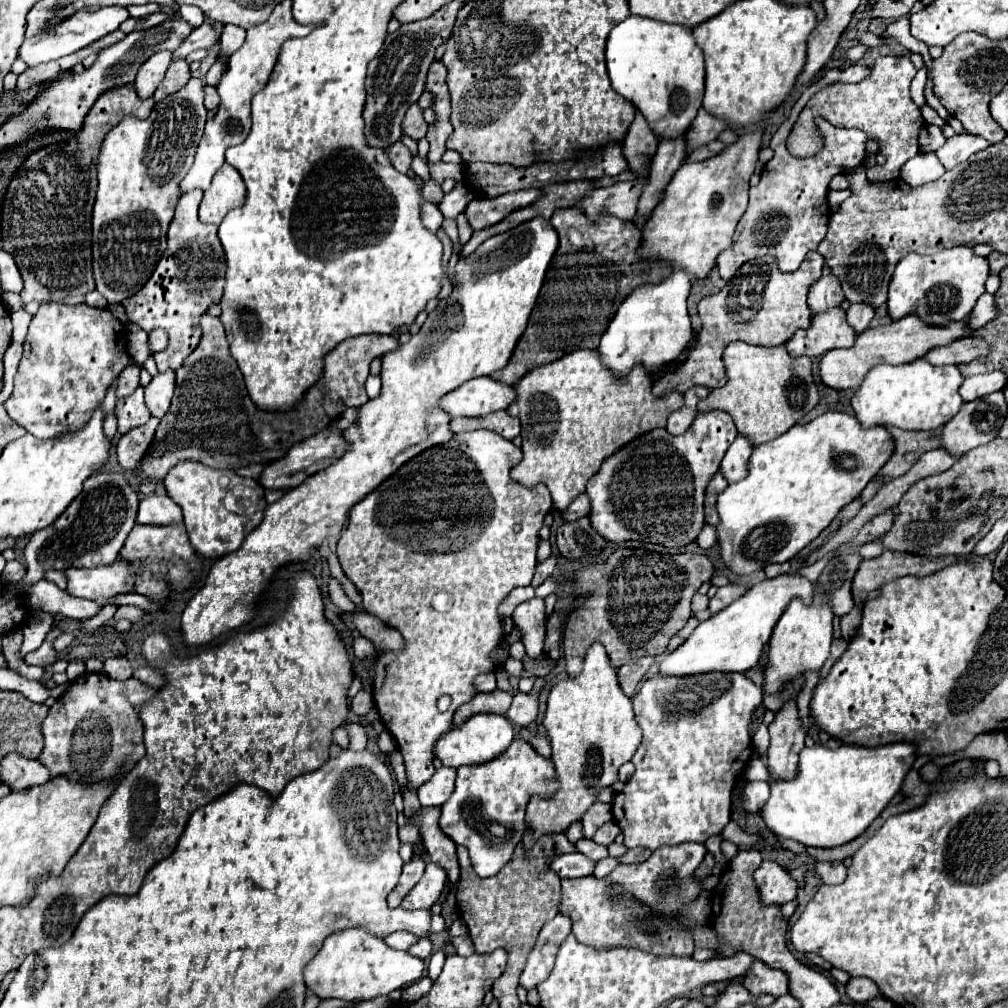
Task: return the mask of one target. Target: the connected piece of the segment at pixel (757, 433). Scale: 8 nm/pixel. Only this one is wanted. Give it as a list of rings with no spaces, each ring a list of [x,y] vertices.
[[[735,341],[725,349],[723,363],[727,367],[729,381],[725,387],[711,389],[709,397],[699,403],[699,411],[725,411],[735,421],[739,435],[747,437],[753,447],[783,435],[819,403],[819,389],[813,381],[811,359],[793,359],[783,345],[755,347]]]

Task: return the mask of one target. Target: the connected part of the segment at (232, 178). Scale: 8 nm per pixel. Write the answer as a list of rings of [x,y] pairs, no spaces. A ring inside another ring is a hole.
[[[225,163],[215,173],[211,187],[203,195],[203,201],[199,205],[199,219],[203,223],[219,225],[231,209],[245,205],[245,197],[247,197],[247,187],[239,171]]]

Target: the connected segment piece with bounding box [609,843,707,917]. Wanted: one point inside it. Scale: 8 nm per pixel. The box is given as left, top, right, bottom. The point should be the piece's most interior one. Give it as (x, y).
(664, 883)

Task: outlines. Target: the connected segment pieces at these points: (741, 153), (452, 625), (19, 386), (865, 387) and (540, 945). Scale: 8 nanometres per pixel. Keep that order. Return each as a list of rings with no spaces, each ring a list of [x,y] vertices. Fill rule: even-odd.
[[[757,129],[741,135],[737,143],[707,161],[683,163],[643,227],[639,257],[667,261],[673,271],[687,273],[691,283],[705,279],[715,267],[717,255],[731,245],[733,231],[747,209],[749,177],[755,171],[759,147],[761,131]]]
[[[477,429],[477,431],[469,431],[469,433],[459,433],[451,439],[451,443],[443,443],[443,445],[437,445],[437,447],[431,447],[427,451],[423,451],[421,455],[417,455],[415,459],[411,459],[407,465],[403,465],[395,475],[391,475],[387,481],[381,483],[379,489],[375,489],[371,495],[367,495],[363,501],[359,501],[359,505],[355,505],[351,509],[351,515],[349,515],[349,523],[347,527],[343,529],[341,537],[339,537],[339,545],[337,545],[337,557],[339,557],[339,563],[345,571],[345,575],[353,581],[353,585],[359,589],[361,597],[363,597],[363,605],[365,609],[381,619],[385,625],[397,629],[403,639],[405,639],[405,649],[399,651],[399,653],[393,653],[393,651],[385,651],[385,653],[379,653],[379,659],[377,659],[377,667],[375,667],[375,681],[373,681],[373,697],[375,697],[375,705],[381,713],[381,719],[383,719],[383,725],[385,729],[395,737],[397,741],[397,747],[399,751],[403,753],[403,759],[405,759],[405,767],[407,767],[407,777],[409,777],[409,787],[411,789],[417,789],[421,787],[421,783],[429,781],[431,775],[435,773],[435,767],[433,767],[433,745],[435,741],[447,733],[451,729],[451,719],[453,719],[453,713],[459,705],[467,703],[473,695],[475,695],[475,689],[473,689],[473,679],[481,673],[489,673],[489,671],[495,671],[495,665],[493,661],[489,659],[489,653],[501,643],[503,639],[503,631],[501,631],[501,621],[497,617],[497,607],[499,603],[515,589],[515,587],[525,587],[531,583],[533,579],[533,573],[535,573],[535,567],[537,567],[537,547],[539,547],[539,531],[543,527],[543,519],[545,515],[551,511],[551,495],[549,491],[543,487],[543,485],[537,485],[533,489],[527,489],[519,483],[515,483],[511,477],[509,477],[509,471],[523,459],[523,453],[519,447],[515,447],[511,441],[503,439],[499,433],[493,433],[493,431],[487,431],[487,429]],[[437,593],[449,593],[453,597],[453,607],[445,613],[439,613],[431,607],[431,601]],[[439,697],[451,697],[451,705],[447,711],[439,711],[437,709],[437,701]]]
[[[63,303],[41,305],[41,309],[31,321],[23,347],[25,351],[15,375],[15,391],[5,401],[5,409],[15,423],[19,423],[37,439],[53,439],[81,431],[87,419],[91,419],[93,411],[101,407],[107,389],[131,361],[127,353],[125,327],[107,309],[95,309],[87,303],[75,307]]]
[[[917,359],[901,367],[879,365],[871,373],[867,373],[867,379],[851,399],[851,405],[861,427],[865,429],[873,425],[891,425],[909,431],[929,431],[943,427],[949,419],[955,417],[955,413],[959,413],[963,405],[963,399],[959,395],[961,383],[963,377],[957,367],[935,367],[925,359]]]
[[[559,913],[555,919],[551,919],[539,933],[537,945],[533,947],[525,971],[521,975],[521,987],[535,989],[541,981],[545,981],[555,965],[555,955],[561,947],[561,943],[571,935],[571,919],[563,913]]]

